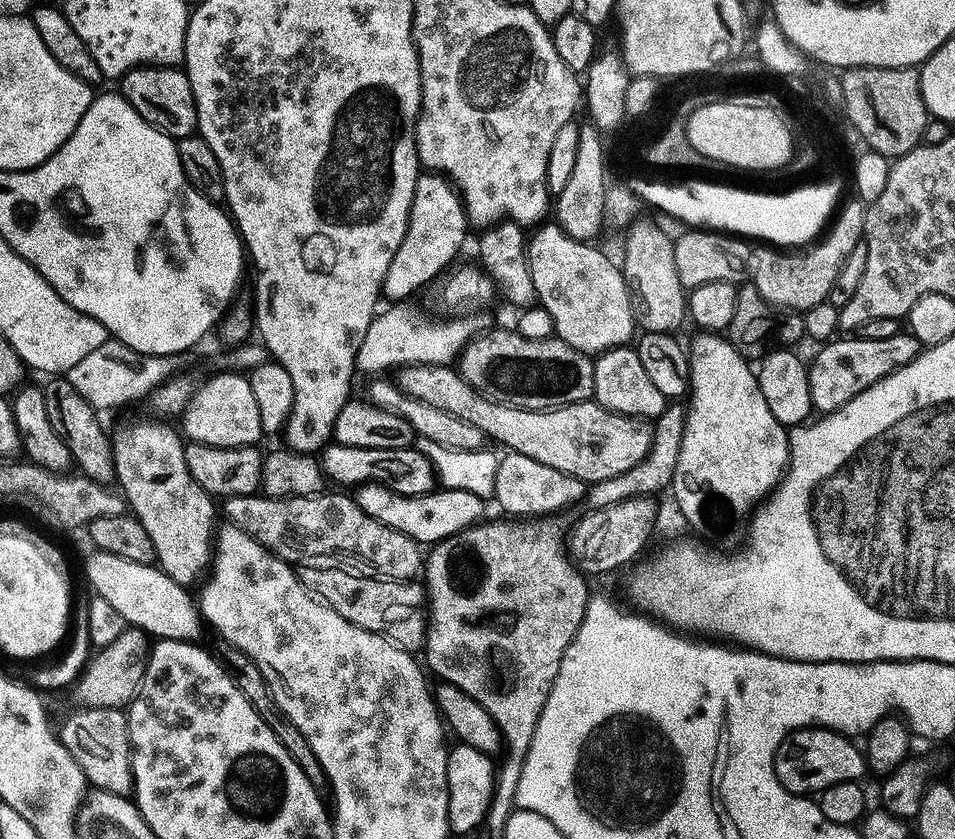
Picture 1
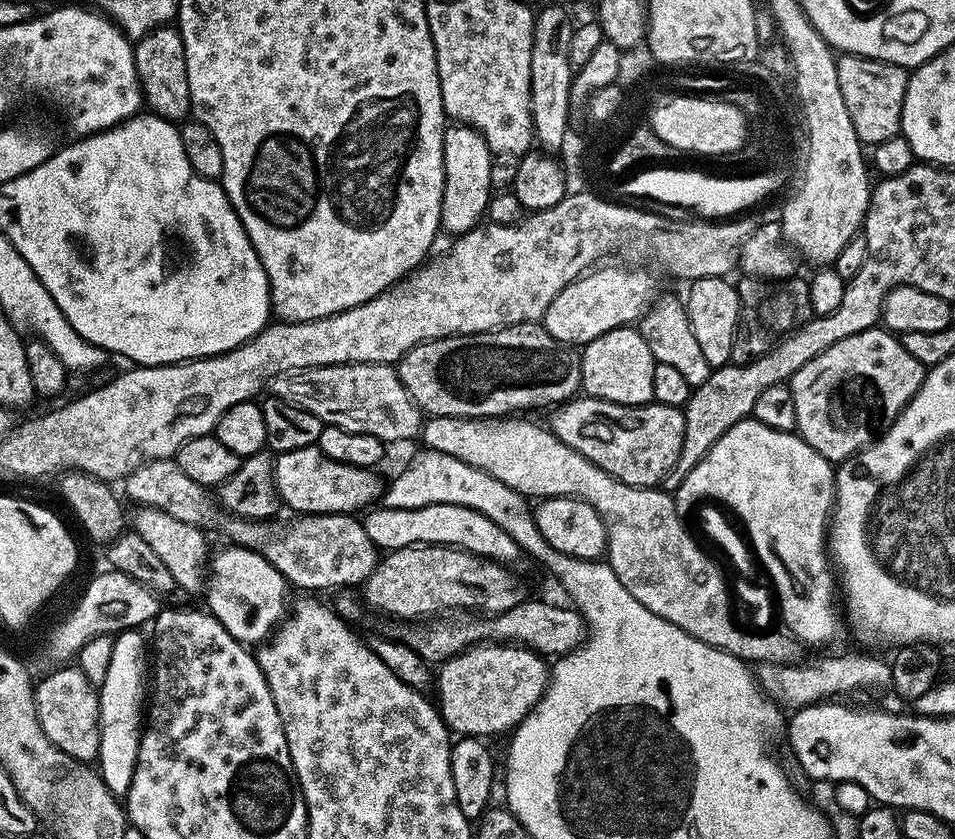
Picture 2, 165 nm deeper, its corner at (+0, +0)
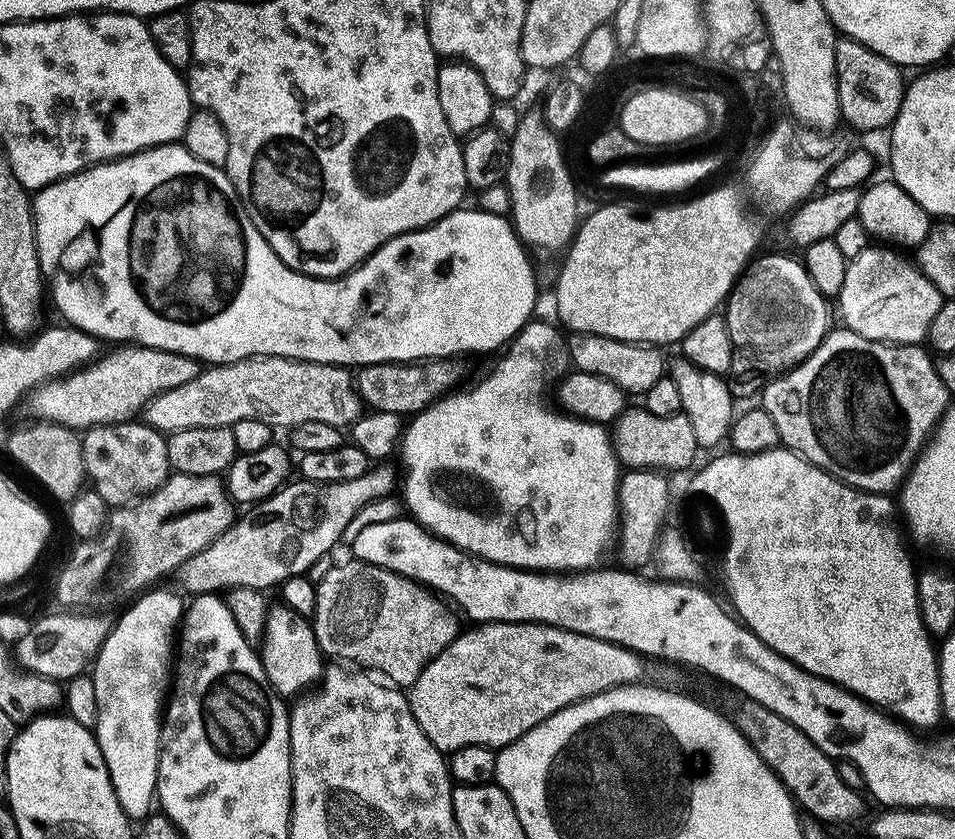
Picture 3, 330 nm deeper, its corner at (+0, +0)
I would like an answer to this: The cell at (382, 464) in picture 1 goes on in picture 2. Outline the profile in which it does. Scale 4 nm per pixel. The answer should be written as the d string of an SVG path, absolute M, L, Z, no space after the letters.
M318 446L282 452L275 459L274 481L279 501L285 509L293 508L296 514L351 516L371 509L381 499L382 487L380 488L380 480L373 469L355 468L342 462L334 462L334 458L326 458L326 454L322 454Z

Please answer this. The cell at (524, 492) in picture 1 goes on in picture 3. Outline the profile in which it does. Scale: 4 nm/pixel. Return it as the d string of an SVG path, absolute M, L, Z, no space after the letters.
M632 470L620 483L622 531L618 536L618 556L620 552L629 569L644 570L640 568L653 563L660 537L666 528L664 523L668 520L668 511L672 508L672 500L668 497L672 488L668 480L669 477L662 472Z

